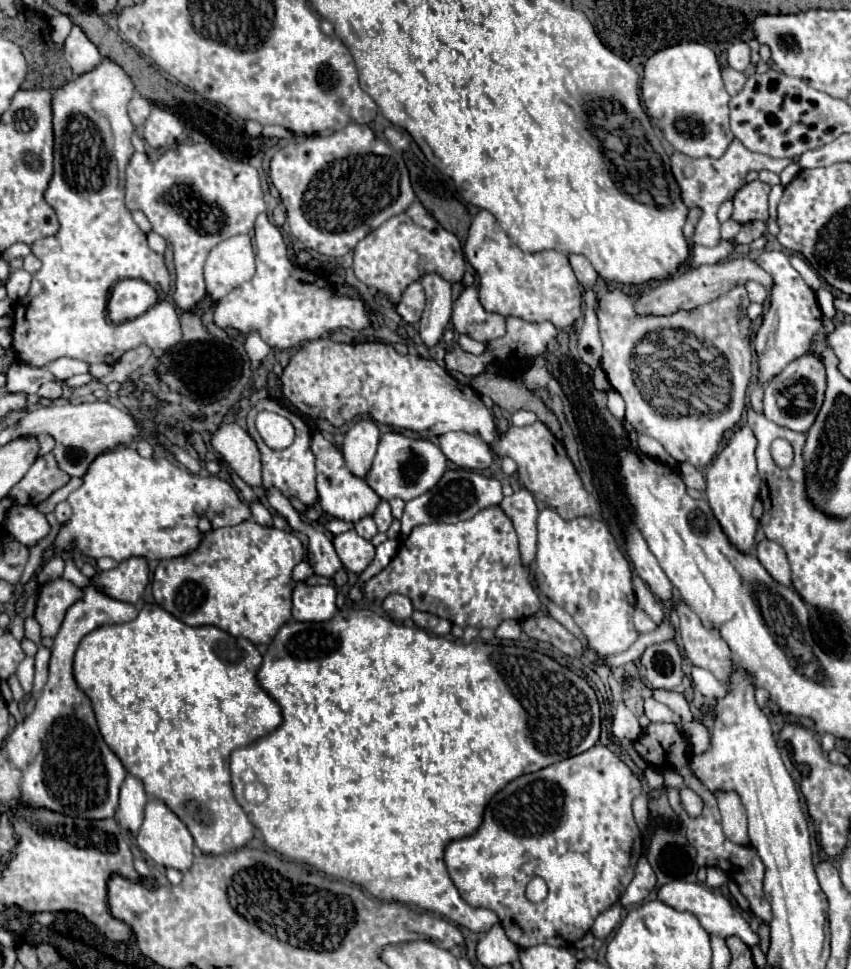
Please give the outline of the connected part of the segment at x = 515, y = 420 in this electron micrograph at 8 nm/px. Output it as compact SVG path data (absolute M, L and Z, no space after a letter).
M516 412L516 414L512 414L512 424L514 426L530 426L536 420L538 418L534 416L534 412Z

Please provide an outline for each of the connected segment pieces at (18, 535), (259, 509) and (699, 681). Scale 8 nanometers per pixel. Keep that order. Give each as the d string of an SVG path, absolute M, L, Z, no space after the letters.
M12 506L2 522L4 530L12 534L20 544L34 546L50 532L50 524L46 514L36 510L34 506Z
M252 502L250 508L252 508L252 518L254 518L254 522L258 522L260 526L268 526L268 528L272 526L272 514L268 512L266 506L262 506L260 502Z
M692 668L692 682L702 692L702 696L710 700L718 700L726 692L724 684L716 680L714 674L710 674L710 670L704 670L704 668Z

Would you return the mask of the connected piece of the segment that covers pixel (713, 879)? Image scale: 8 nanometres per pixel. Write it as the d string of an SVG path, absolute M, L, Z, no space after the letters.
M708 868L708 878L706 878L708 888L718 888L724 882L728 882L728 876L720 868Z

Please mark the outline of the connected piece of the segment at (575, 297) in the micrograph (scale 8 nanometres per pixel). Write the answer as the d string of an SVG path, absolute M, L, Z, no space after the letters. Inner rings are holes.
M480 210L474 216L464 244L464 256L478 274L480 304L486 312L518 316L526 322L548 320L558 330L572 326L582 316L582 290L568 256L554 250L524 254L488 210Z

